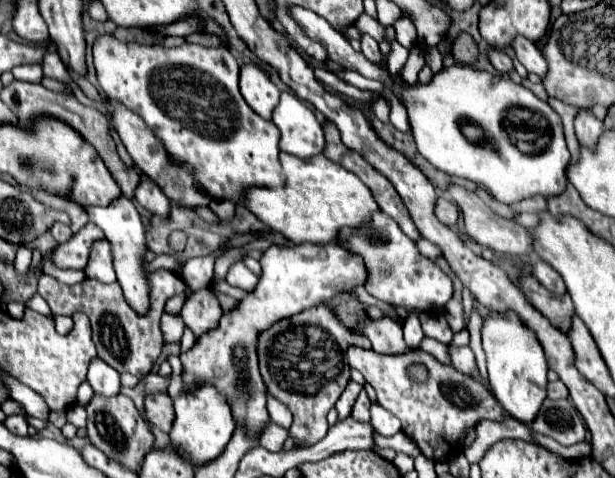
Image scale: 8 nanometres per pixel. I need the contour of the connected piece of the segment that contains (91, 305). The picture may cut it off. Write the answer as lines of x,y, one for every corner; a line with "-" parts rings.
157,269
149,275
151,281
151,311
145,317
137,317
131,307
127,307
127,301
123,299
123,291
119,283
101,283
97,279
85,279
77,285
63,285
57,279
51,279
49,275
43,275
39,279
37,293
49,303
53,315
73,315
73,313
85,313
93,327
93,343
97,347
97,355
111,365
117,373
131,373
139,379
143,379
155,365
161,353
161,329
159,319
163,315
165,301
185,289
183,279
167,269

